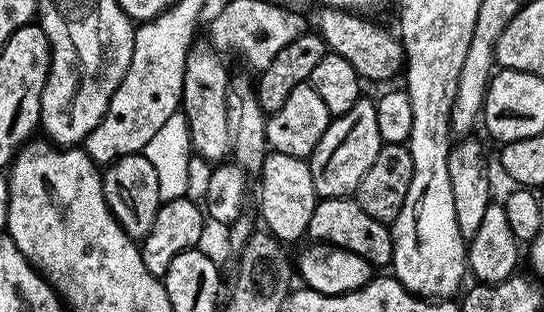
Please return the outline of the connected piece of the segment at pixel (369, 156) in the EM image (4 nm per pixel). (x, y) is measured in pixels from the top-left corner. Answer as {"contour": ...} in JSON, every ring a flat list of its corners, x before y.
{"contour":[[360,100,349,108,349,112,332,117,325,128,325,136,312,152,309,165,313,188,319,198,346,198,354,195,361,176,369,172,369,164,377,160,377,152,385,143,377,132,377,112,374,101]]}

